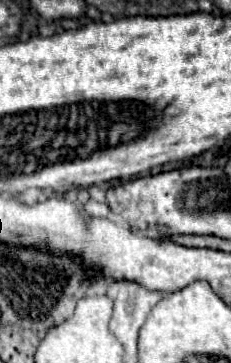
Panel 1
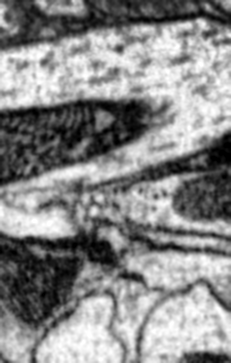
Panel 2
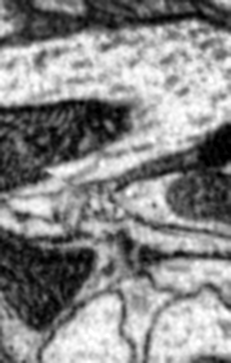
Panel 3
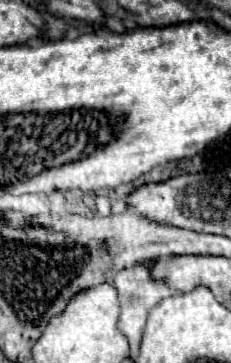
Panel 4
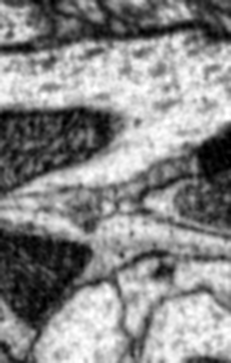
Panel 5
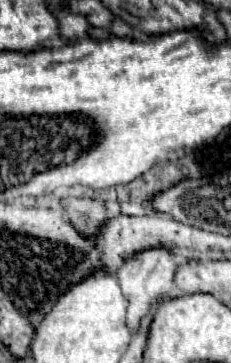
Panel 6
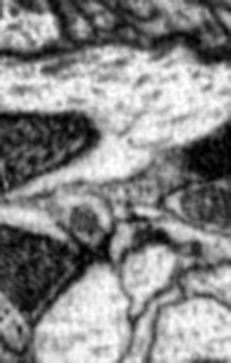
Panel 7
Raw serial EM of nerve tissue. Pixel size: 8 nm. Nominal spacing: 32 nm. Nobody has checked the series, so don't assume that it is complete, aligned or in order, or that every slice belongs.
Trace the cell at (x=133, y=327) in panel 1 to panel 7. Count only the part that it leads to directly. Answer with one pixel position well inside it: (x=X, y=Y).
(x=146, y=272)

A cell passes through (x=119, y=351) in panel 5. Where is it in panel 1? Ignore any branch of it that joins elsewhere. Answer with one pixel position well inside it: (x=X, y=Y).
(x=79, y=362)

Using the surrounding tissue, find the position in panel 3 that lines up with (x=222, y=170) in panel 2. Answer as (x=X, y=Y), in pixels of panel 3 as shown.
(x=215, y=167)

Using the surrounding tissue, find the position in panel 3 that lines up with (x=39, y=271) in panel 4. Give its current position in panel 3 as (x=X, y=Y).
(x=46, y=274)

